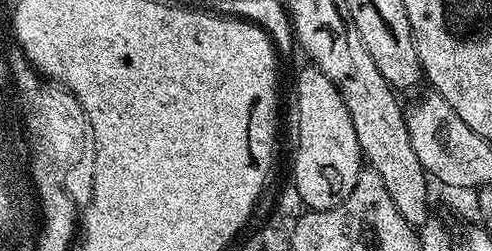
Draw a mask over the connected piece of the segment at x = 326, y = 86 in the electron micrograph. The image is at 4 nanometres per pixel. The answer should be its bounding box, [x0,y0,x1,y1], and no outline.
[292,66,362,210]

